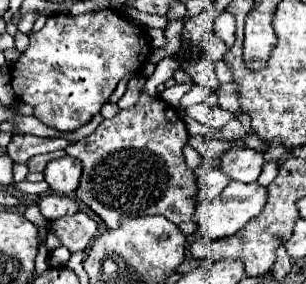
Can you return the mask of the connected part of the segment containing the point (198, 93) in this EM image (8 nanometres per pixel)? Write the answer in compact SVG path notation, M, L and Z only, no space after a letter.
M192 85L192 89L182 97L182 101L180 101L180 105L186 109L186 107L190 107L190 105L198 105L198 103L204 103L206 101L206 97L208 97L208 93L212 93L214 89L208 89L208 87L200 87L200 85Z

